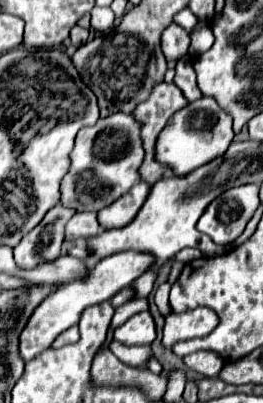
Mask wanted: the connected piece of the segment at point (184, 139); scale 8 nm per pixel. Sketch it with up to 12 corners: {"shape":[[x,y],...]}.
{"shape":[[204,96],[172,116],[156,160],[184,174],[234,142],[232,116]]}

